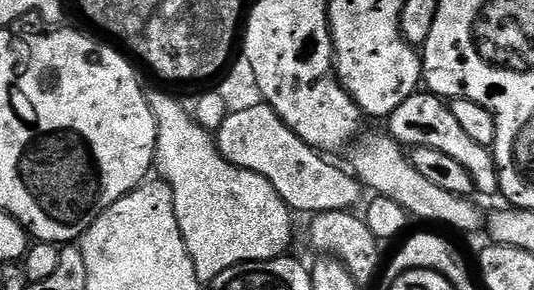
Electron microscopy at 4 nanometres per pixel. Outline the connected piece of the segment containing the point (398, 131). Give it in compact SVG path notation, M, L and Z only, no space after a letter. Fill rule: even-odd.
M418 93L407 97L399 109L389 116L387 120L388 134L406 149L414 147L426 147L427 149L439 149L439 153L447 153L447 157L459 161L467 173L471 173L471 181L478 192L485 195L497 195L501 181L497 176L497 166L493 160L490 148L478 145L468 133L463 130L459 121L455 121L455 113L452 106L446 100L432 93Z

